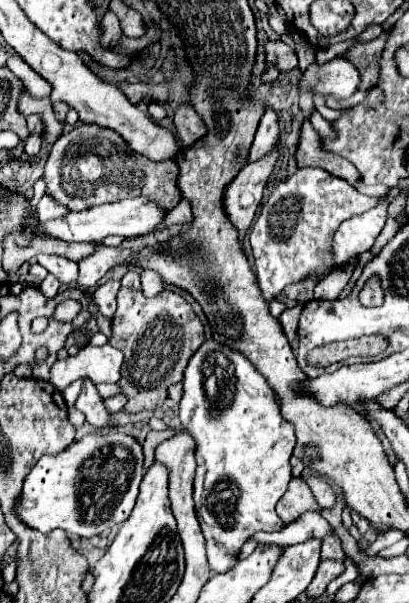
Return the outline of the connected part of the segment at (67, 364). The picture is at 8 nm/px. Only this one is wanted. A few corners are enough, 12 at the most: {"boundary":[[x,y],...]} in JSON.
{"boundary":[[110,343],[56,361],[60,391],[82,377],[118,383],[124,355]]}

